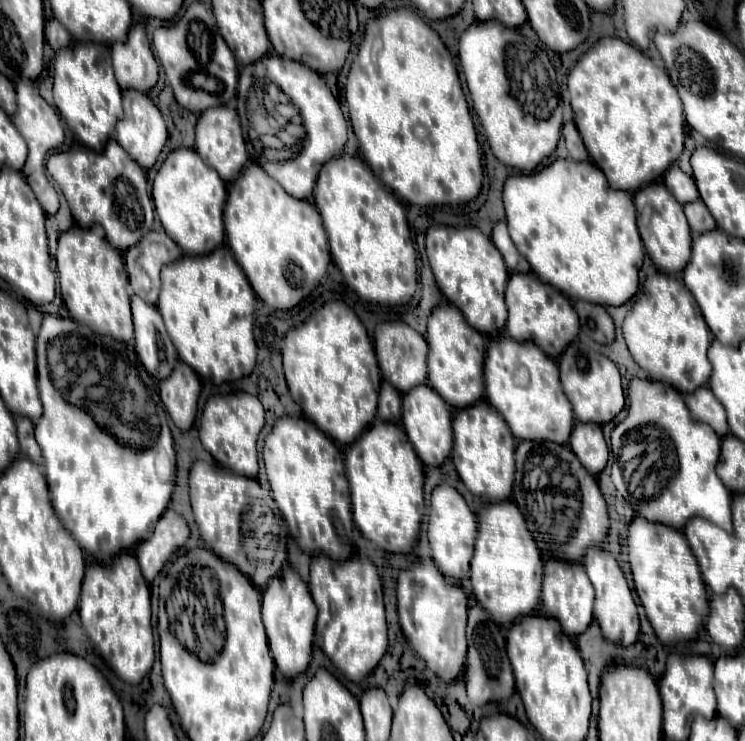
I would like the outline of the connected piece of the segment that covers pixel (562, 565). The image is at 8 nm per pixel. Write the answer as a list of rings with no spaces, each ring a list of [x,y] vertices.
[[[548,558],[544,566],[544,582],[542,582],[542,612],[558,618],[562,630],[568,636],[578,636],[592,622],[592,604],[594,604],[594,588],[586,574],[586,568],[580,560],[566,562],[558,558]]]

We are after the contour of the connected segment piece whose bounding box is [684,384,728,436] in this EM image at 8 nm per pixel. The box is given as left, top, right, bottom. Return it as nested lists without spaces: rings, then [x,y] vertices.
[[[704,384],[696,392],[686,394],[684,398],[688,402],[688,408],[692,410],[694,418],[700,418],[700,422],[708,422],[716,434],[724,436],[728,434],[728,424],[726,424],[726,414],[722,402],[712,394],[712,390]]]

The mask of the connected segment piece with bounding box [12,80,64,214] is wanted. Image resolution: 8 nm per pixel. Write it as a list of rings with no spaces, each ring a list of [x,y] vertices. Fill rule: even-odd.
[[[30,80],[18,82],[16,92],[18,92],[18,110],[12,116],[12,122],[16,124],[16,128],[20,130],[20,134],[24,136],[24,140],[28,144],[28,160],[22,168],[22,174],[26,178],[26,182],[32,186],[44,212],[54,214],[58,210],[58,192],[46,174],[46,154],[48,154],[48,150],[58,148],[64,142],[64,128],[60,122],[60,114],[40,96],[38,88]]]

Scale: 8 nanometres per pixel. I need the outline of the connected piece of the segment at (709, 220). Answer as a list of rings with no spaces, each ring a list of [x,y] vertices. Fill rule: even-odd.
[[[698,198],[694,202],[688,202],[684,206],[684,212],[686,212],[686,218],[688,218],[688,224],[692,228],[692,234],[702,234],[704,230],[714,230],[716,228],[716,220],[712,218],[710,210],[706,208],[706,204]]]

